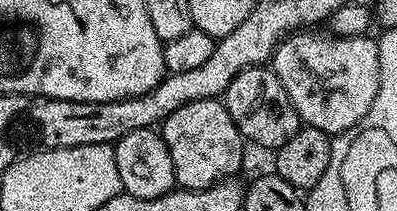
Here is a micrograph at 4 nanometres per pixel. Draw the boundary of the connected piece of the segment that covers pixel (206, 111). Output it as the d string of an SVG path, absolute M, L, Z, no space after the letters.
M221 99L197 100L188 102L188 106L180 106L176 114L162 121L160 131L168 146L168 154L172 154L178 188L211 188L239 175L244 141Z

